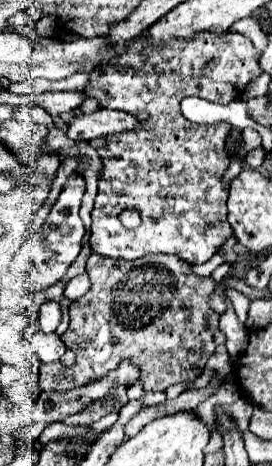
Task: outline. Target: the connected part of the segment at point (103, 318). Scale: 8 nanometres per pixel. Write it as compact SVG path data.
M98 253L88 257L86 275L92 281L92 287L70 305L70 325L62 335L66 347L76 353L76 365L63 367L60 361L42 363L38 382L41 391L68 391L86 385L118 367L124 357L130 357L140 365L144 391L164 391L174 383L196 379L202 373L208 357L216 349L214 331L218 329L218 313L208 305L208 297L216 287L212 277L196 275L190 263L184 263L174 255L146 255L134 261L124 261Z

